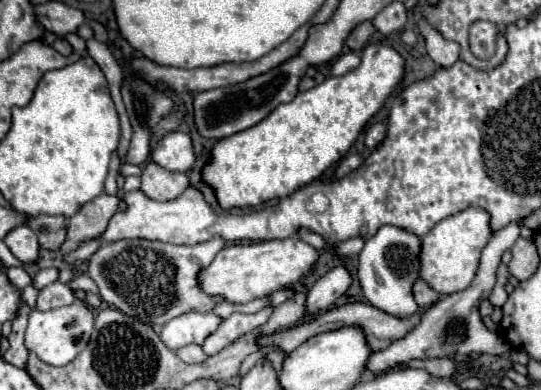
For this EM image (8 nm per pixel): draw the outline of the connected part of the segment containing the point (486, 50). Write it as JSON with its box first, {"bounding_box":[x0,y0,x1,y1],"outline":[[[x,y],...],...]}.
{"bounding_box":[469,20,497,58],"outline":[[[477,20],[469,28],[469,46],[473,56],[477,58],[491,58],[495,54],[495,38],[497,26],[493,22]]]}

